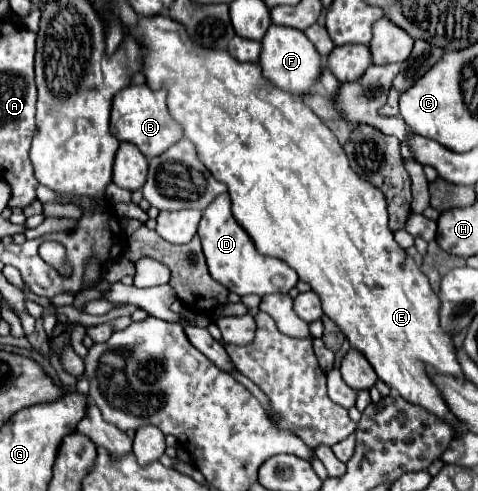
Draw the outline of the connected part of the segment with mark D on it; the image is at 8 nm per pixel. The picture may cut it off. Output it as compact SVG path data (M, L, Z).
M221 193L203 211L203 217L199 221L199 239L203 245L203 253L205 253L211 277L221 285L225 285L231 293L237 293L237 295L255 293L261 297L269 293L289 293L299 281L299 275L285 261L257 253L253 239L235 221L231 213L229 193Z

